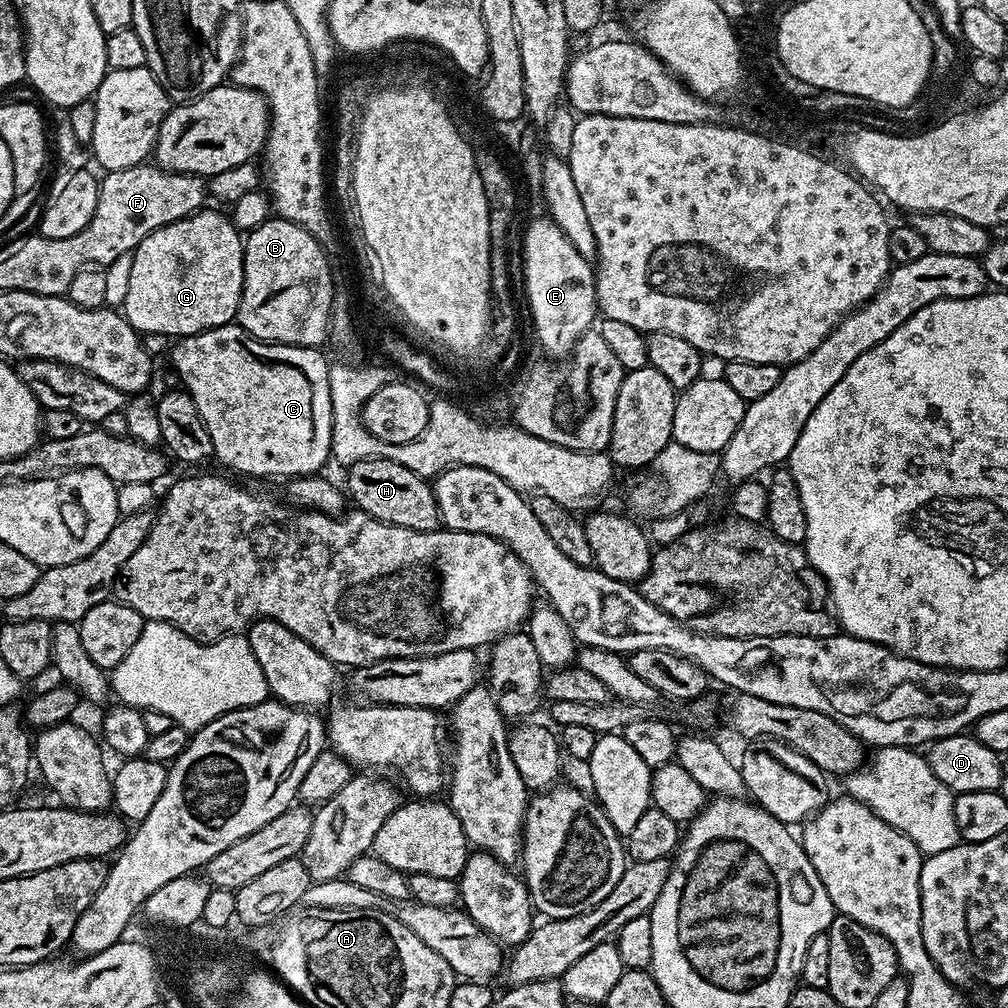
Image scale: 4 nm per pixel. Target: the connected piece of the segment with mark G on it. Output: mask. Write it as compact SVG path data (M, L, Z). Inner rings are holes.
M201 210L191 216L170 222L154 230L131 253L130 286L122 315L129 326L141 334L193 336L223 324L233 323L240 310L240 295L244 289L244 241L239 228L227 215Z

